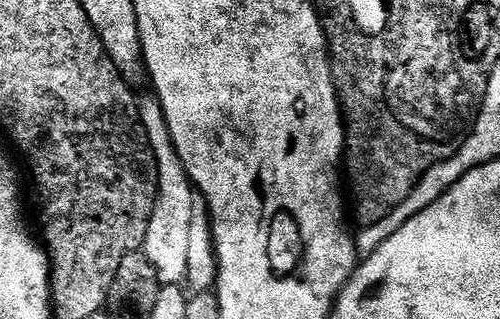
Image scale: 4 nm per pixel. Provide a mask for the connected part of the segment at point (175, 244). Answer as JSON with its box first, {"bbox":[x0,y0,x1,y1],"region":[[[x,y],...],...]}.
{"bbox":[144,143,196,285],"region":[[[168,143],[157,146],[160,156],[158,199],[148,225],[144,253],[158,274],[158,282],[163,285],[178,285],[185,280],[188,269],[188,228],[192,225],[192,209],[196,202],[196,191],[186,173],[186,166],[179,161]]]}

